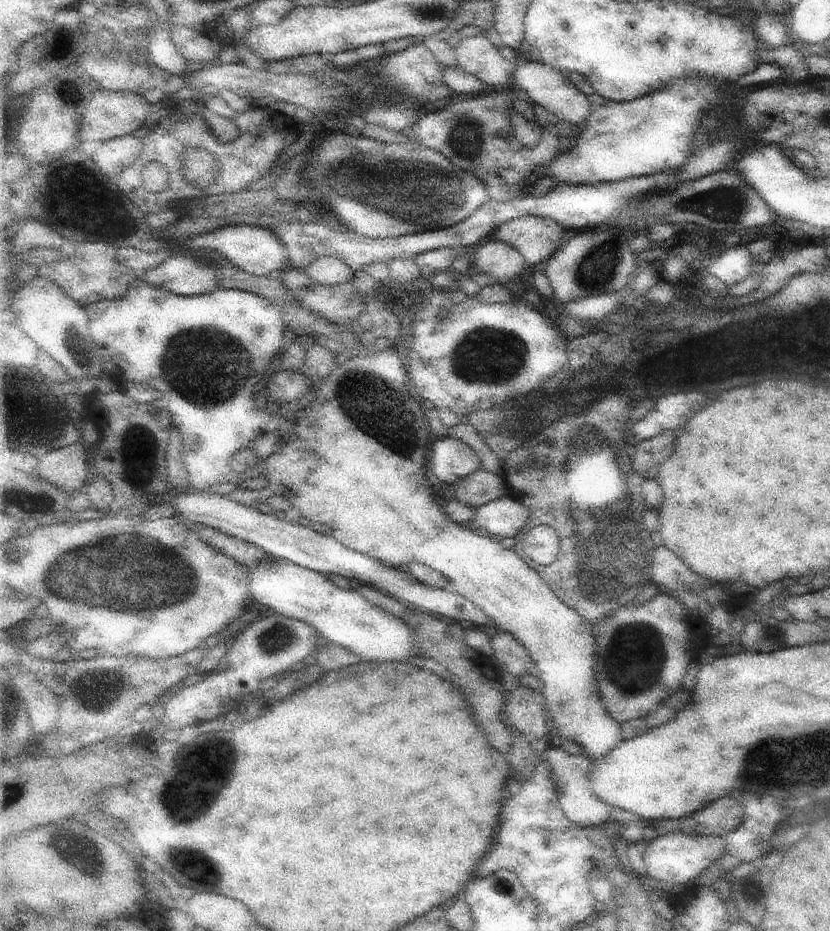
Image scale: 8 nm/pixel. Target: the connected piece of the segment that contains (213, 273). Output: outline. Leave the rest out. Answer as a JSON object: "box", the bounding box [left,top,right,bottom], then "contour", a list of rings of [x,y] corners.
{"box":[143,255,219,296],"contour":[[[190,255],[166,258],[161,265],[148,269],[143,279],[153,287],[180,296],[209,293],[219,286],[217,270],[209,261],[200,261]]]}

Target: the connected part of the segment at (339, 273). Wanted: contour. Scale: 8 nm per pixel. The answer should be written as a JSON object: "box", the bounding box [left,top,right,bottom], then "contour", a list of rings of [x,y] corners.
{"box":[306,256,354,285],"contour":[[[320,256],[306,268],[307,273],[316,282],[323,285],[334,285],[353,280],[354,272],[350,266],[336,256]]]}

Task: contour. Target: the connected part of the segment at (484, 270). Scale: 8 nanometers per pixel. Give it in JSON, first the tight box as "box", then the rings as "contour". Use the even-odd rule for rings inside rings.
{"box":[471,236,528,285],"contour":[[[494,236],[486,239],[473,251],[471,264],[478,272],[490,276],[501,285],[520,276],[528,268],[526,259],[516,247]]]}

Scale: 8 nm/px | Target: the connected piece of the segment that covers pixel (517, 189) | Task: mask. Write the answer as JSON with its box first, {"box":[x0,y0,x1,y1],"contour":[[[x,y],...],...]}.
{"box":[410,94,560,202],"contour":[[[484,94],[466,97],[463,102],[455,103],[450,101],[429,109],[428,114],[420,115],[416,127],[410,133],[412,137],[419,140],[424,146],[441,152],[447,159],[450,159],[456,166],[473,172],[478,179],[484,181],[492,199],[498,202],[514,200],[518,195],[528,191],[529,184],[533,180],[537,169],[550,166],[550,163],[560,152],[560,137],[557,124],[549,124],[543,130],[542,138],[534,149],[526,148],[514,134],[509,121],[508,109],[513,106],[515,94],[500,94],[486,96]]]}

